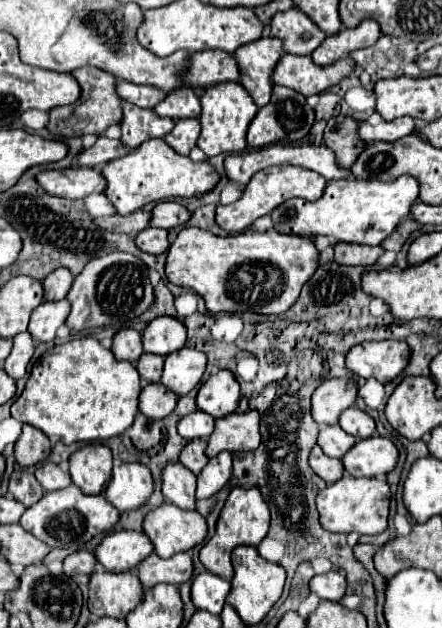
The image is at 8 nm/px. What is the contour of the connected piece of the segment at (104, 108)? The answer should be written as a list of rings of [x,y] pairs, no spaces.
[[[79,67],[71,73],[79,87],[81,87],[81,97],[73,103],[73,105],[65,105],[65,107],[53,107],[49,111],[49,123],[47,123],[47,131],[55,137],[75,137],[75,135],[85,135],[85,133],[93,133],[93,135],[101,135],[111,123],[119,123],[121,121],[121,97],[115,91],[115,77],[107,71],[101,71],[97,67]]]

